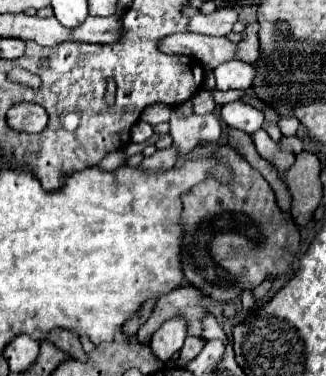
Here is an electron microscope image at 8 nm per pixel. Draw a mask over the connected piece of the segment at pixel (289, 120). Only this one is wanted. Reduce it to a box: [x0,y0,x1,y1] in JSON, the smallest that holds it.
[279,117,299,137]

